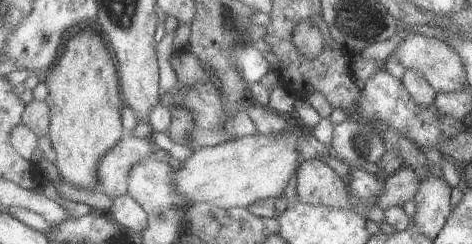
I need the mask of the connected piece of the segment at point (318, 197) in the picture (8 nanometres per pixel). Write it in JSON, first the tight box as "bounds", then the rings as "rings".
{"bounds":[296,158,350,209],"rings":[[[322,158],[302,160],[296,176],[296,194],[301,203],[336,209],[350,209],[350,200],[343,180]]]}

